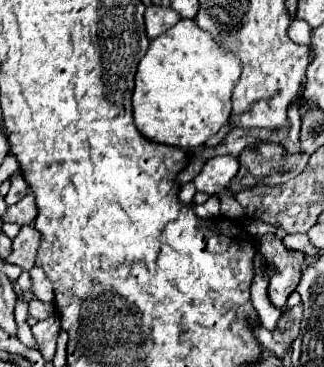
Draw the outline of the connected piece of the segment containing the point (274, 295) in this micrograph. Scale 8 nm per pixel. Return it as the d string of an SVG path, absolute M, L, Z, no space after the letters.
M275 233L263 235L259 239L257 249L265 257L267 265L273 265L279 269L279 273L273 275L273 279L269 281L269 299L275 307L285 307L287 297L295 291L301 279L305 255L301 251L287 249L283 241L275 237Z

